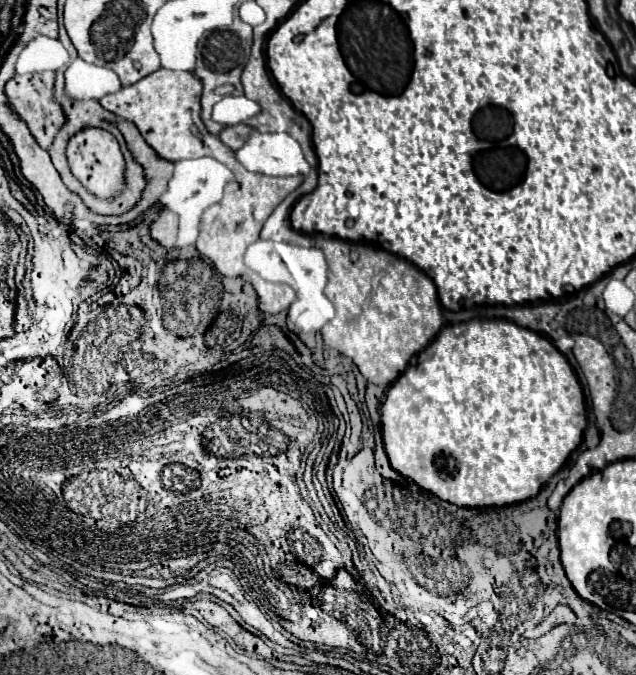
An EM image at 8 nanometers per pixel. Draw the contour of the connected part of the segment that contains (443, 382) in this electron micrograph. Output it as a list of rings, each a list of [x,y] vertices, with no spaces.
[[[470,319],[464,323],[446,325],[424,351],[412,357],[408,369],[398,377],[396,383],[388,387],[386,399],[382,403],[382,439],[390,465],[404,477],[412,479],[422,489],[458,507],[500,507],[500,505],[514,505],[534,497],[546,485],[546,481],[564,465],[566,457],[578,447],[584,429],[586,429],[584,393],[568,359],[544,335],[520,327],[508,319]]]

